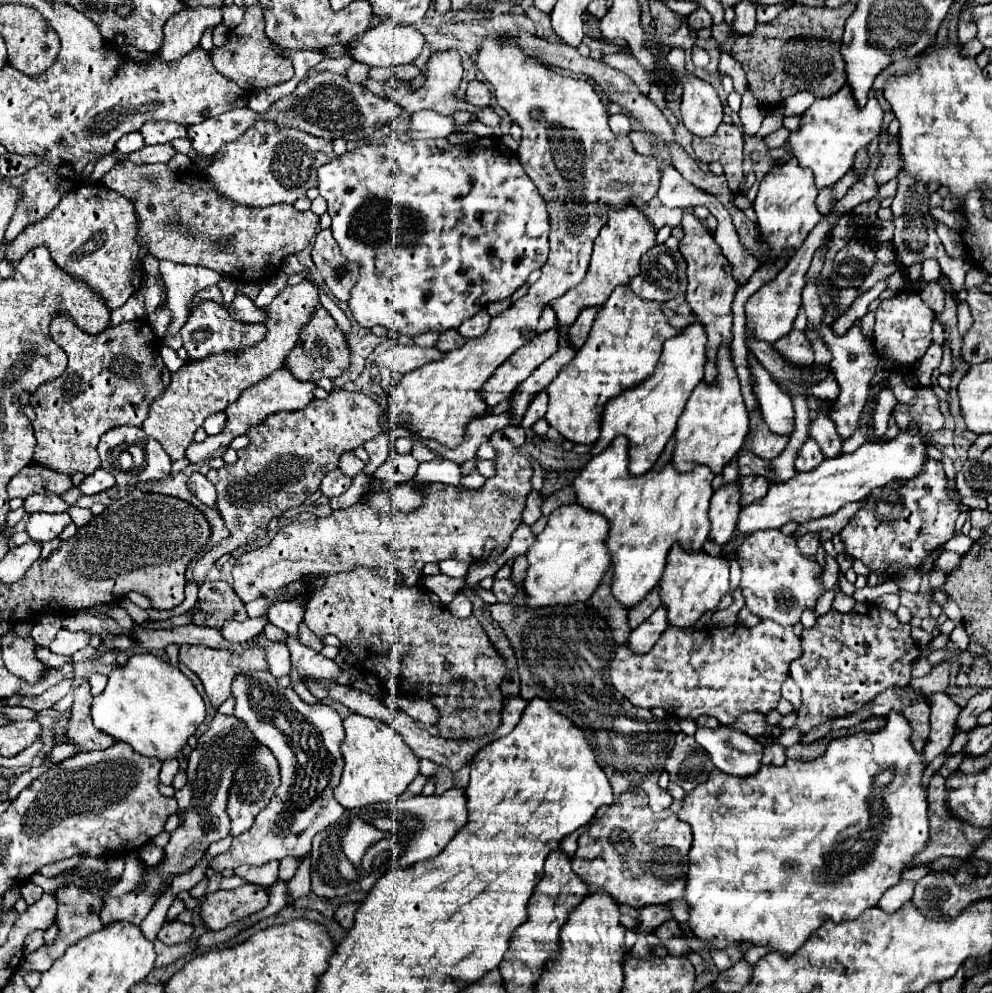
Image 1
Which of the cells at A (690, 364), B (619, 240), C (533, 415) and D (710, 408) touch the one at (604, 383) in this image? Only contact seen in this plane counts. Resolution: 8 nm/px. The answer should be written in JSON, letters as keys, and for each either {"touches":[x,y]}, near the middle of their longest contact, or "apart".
{"A":{"touches":[634,386]},"B":{"touches":[611,293]},"C":{"touches":[547,403]},"D":"apart"}

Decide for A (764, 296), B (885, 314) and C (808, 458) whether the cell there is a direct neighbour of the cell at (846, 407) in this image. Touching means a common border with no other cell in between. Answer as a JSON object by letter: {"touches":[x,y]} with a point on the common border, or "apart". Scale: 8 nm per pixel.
{"A":{"touches":[802,292]},"B":{"touches":[875,350]},"C":"apart"}

